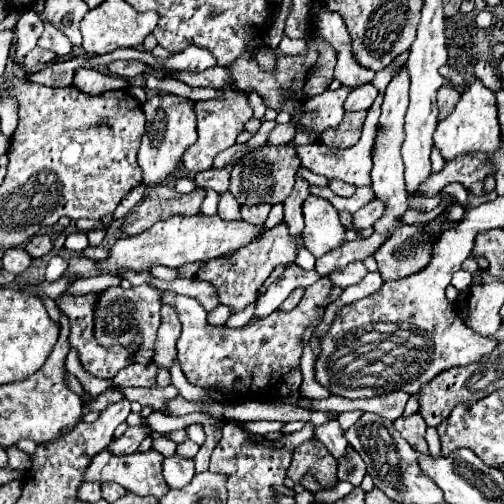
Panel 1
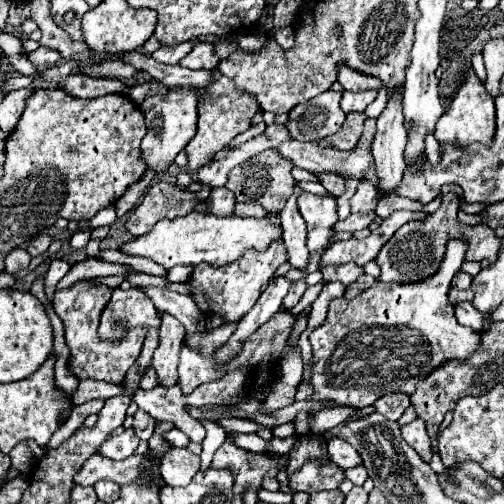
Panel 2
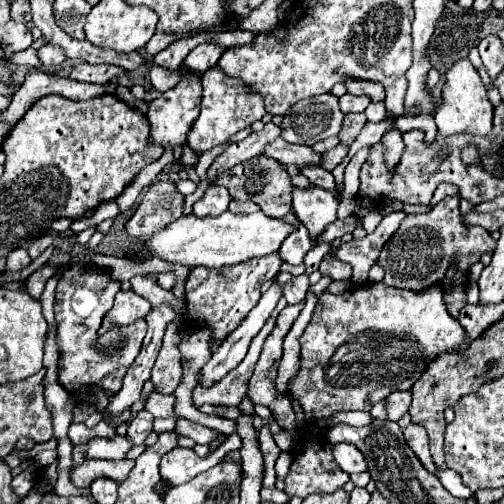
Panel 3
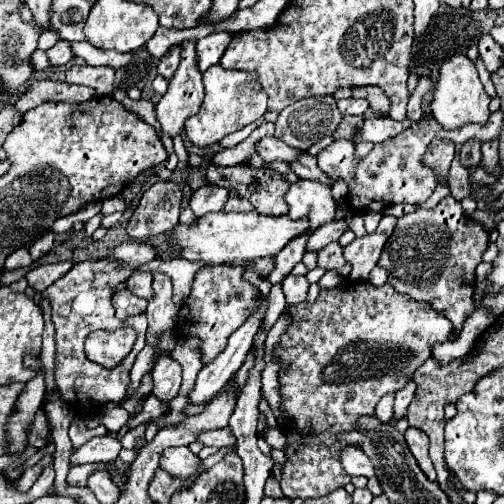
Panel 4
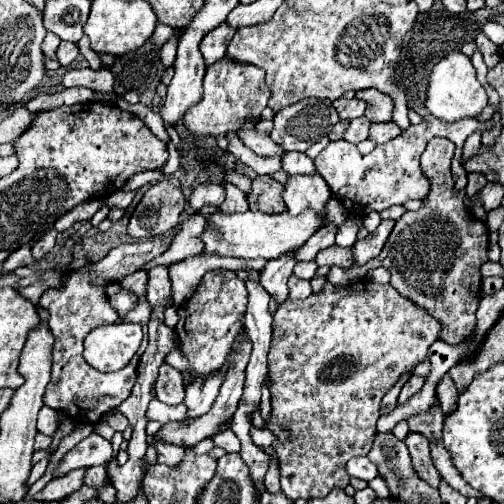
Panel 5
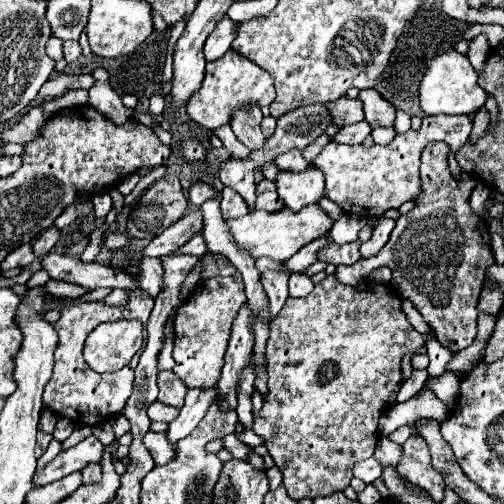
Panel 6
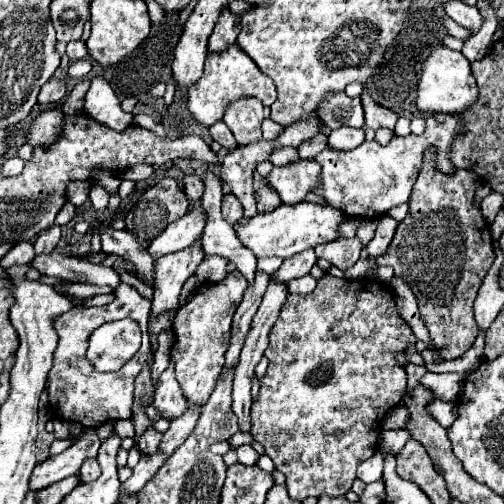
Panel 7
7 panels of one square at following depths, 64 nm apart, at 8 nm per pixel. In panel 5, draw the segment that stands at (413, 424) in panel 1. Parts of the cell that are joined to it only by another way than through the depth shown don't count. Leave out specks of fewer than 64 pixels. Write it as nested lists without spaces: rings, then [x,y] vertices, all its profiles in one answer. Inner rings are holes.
[[[410,432],[404,442],[406,442],[408,450],[410,450],[412,464],[414,464],[416,472],[418,472],[418,476],[420,476],[422,480],[426,480],[430,486],[436,488],[438,482],[440,482],[440,474],[438,474],[438,470],[436,470],[434,464],[432,464],[428,438],[426,438],[426,436],[420,436],[418,432]]]

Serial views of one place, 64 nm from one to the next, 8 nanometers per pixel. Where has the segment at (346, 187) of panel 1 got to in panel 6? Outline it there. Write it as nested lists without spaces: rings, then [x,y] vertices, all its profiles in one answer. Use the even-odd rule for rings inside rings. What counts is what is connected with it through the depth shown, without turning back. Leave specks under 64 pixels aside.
[[[290,150],[290,152],[282,154],[282,156],[278,156],[274,162],[276,162],[276,166],[280,170],[290,170],[290,172],[300,172],[304,168],[310,168],[310,162],[304,160],[300,150]]]

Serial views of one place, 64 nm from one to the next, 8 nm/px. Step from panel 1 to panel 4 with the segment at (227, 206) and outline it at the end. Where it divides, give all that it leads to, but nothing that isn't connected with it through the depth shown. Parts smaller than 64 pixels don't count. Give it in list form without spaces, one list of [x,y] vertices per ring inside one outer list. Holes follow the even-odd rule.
[[[204,184],[200,186],[192,200],[190,200],[190,208],[194,210],[196,216],[204,216],[208,212],[220,212],[224,208],[228,200],[228,190],[214,186],[214,184]]]

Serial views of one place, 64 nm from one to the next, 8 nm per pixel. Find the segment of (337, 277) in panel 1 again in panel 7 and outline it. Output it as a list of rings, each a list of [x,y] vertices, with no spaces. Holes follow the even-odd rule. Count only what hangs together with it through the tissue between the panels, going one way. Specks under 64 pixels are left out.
[[[358,238],[334,240],[334,242],[328,242],[328,244],[322,244],[320,248],[316,248],[318,258],[328,260],[330,264],[334,264],[340,270],[354,266],[360,258],[360,252],[362,252],[362,242]]]

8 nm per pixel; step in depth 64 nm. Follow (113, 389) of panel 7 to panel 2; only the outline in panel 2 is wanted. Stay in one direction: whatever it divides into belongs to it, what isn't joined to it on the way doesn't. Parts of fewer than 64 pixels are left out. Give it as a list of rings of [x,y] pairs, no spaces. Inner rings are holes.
[[[84,280],[66,290],[58,290],[54,296],[54,310],[64,322],[66,344],[70,348],[70,360],[72,360],[72,366],[70,366],[72,374],[76,374],[78,378],[96,378],[96,380],[120,384],[128,368],[138,360],[148,330],[146,327],[138,326],[130,330],[126,338],[120,342],[102,342],[96,330],[100,322],[100,312],[108,302],[108,298],[110,298],[110,290],[106,286],[86,284]]]

